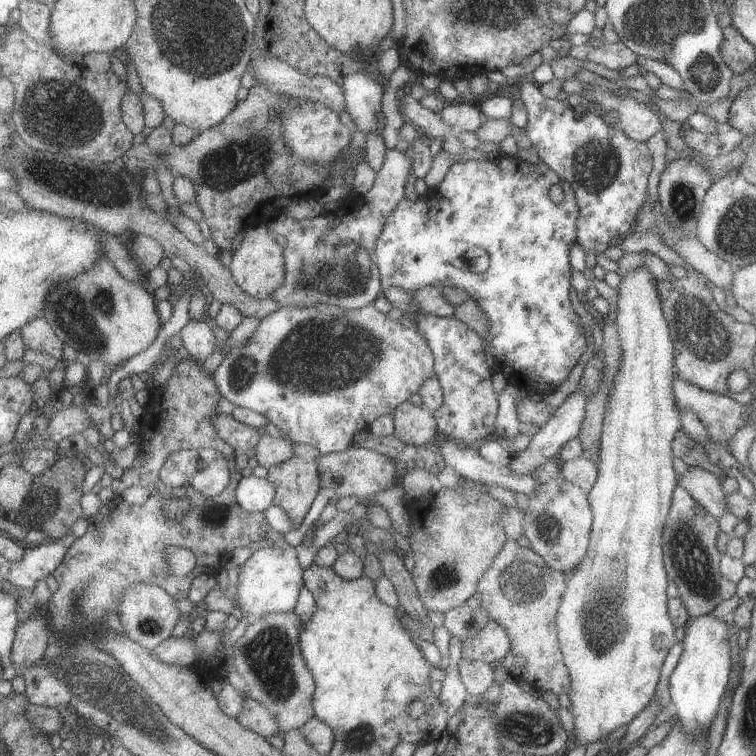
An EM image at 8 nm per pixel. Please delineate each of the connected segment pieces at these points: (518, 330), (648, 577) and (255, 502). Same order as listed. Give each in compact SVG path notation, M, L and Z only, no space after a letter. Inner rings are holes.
M503 155L501 158L492 160L481 159L467 160L464 163L457 162L449 170L449 174L439 186L429 188L416 200L403 199L403 202L397 206L397 210L393 212L393 216L389 216L388 226L385 227L385 232L377 240L376 248L377 262L384 290L387 290L387 288L404 288L414 293L425 288L425 286L455 286L455 288L459 287L466 290L470 298L477 300L477 306L481 308L481 314L485 316L485 320L489 324L489 330L481 338L491 346L491 354L493 354L495 364L507 382L518 387L519 390L528 391L528 394L539 392L543 396L553 393L557 390L557 386L569 376L571 368L585 359L585 344L587 344L584 329L580 325L577 313L574 311L575 301L569 284L572 267L567 259L570 246L576 242L575 222L578 216L577 210L575 195L569 184L562 182L557 174L549 170L541 161L537 162L537 164L530 164L517 156ZM553 185L561 187L564 199L560 204L555 204L550 199L549 189Z
M635 268L635 270L629 270L629 272L625 272L623 276L620 276L620 282L616 287L616 292L618 293L618 299L616 300L617 310L616 310L616 326L617 326L617 334L618 334L618 344L620 347L620 358L621 364L618 364L618 371L615 374L614 379L612 380L612 388L609 391L607 402L605 403L605 412L602 416L602 427L601 427L601 434L599 440L599 464L597 464L597 478L595 484L588 490L586 493L587 502L589 502L589 508L591 508L592 512L592 525L590 528L590 540L588 542L587 550L585 552L585 556L583 556L583 560L573 568L573 570L569 570L569 573L566 575L566 584L565 590L560 598L559 608L557 608L557 612L555 615L556 620L556 630L557 630L557 640L559 650L561 651L563 662L567 667L569 672L569 680L570 680L570 687L569 687L569 694L568 698L571 702L571 708L568 708L568 712L571 713L573 716L573 736L575 742L579 745L587 746L589 743L595 742L597 740L602 741L607 734L611 731L615 730L618 726L625 726L634 716L637 716L637 713L640 710L643 710L649 701L652 699L654 690L656 688L656 684L659 681L659 674L661 670L661 666L663 664L664 658L667 656L669 649L675 644L675 634L673 631L676 629L667 614L667 599L668 597L665 595L665 587L667 586L667 575L663 566L663 559L662 559L662 552L661 552L661 540L663 532L663 526L665 524L665 516L667 516L667 512L669 512L669 504L671 504L671 496L673 489L675 486L675 471L671 467L671 442L673 442L673 438L675 438L675 432L680 429L680 420L679 420L679 412L677 412L677 406L675 406L675 400L673 400L673 392L671 392L671 382L673 382L673 378L675 378L675 371L674 364L673 364L673 344L671 344L671 339L669 338L667 323L665 322L665 317L663 316L663 310L661 310L661 300L659 300L659 296L657 296L657 290L655 290L655 282L656 278L647 270L647 268Z
M243 477L237 487L237 500L247 512L265 512L276 499L276 485L268 478Z

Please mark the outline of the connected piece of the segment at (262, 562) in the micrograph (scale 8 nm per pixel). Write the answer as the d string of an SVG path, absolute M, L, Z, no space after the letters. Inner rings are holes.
M289 544L283 546L268 545L267 548L259 549L252 553L244 566L239 569L239 592L237 592L237 607L242 613L258 614L260 618L273 613L293 612L297 606L298 596L305 587L305 569L297 558L297 548Z

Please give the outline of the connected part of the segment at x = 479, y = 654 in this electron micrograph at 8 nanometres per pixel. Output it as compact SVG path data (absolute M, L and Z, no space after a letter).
M488 621L475 638L462 640L464 649L462 655L467 660L477 660L486 663L502 660L509 652L511 641L508 632L500 624Z

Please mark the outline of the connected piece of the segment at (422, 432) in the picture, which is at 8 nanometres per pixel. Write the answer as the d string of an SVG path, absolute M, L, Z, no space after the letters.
M407 401L396 408L394 415L395 435L405 444L419 446L440 439L437 419L424 406L415 406Z

